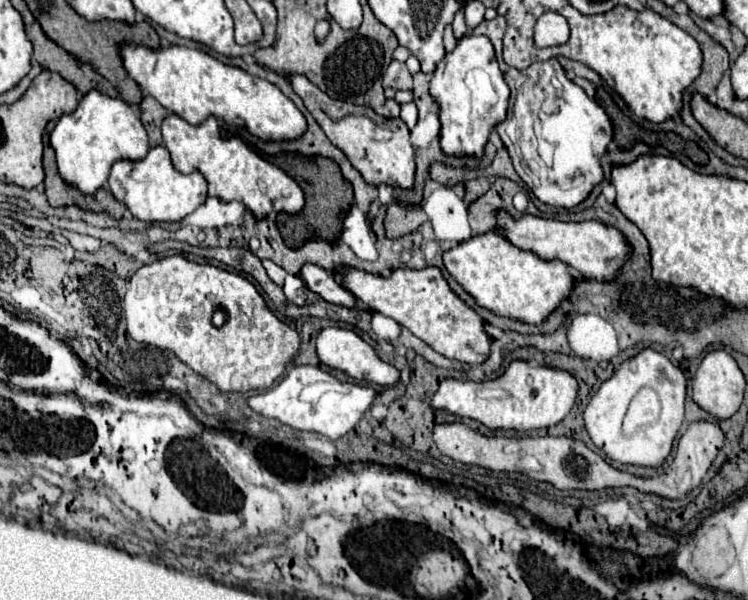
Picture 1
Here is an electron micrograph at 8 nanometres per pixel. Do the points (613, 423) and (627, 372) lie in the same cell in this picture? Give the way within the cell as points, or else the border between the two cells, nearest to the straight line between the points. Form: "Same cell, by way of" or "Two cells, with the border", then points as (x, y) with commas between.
Same cell, by way of (619, 398)

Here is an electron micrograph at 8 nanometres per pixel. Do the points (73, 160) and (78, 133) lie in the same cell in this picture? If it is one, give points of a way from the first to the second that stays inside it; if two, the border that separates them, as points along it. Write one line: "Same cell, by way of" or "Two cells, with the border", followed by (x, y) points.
Same cell, by way of (73, 147)

